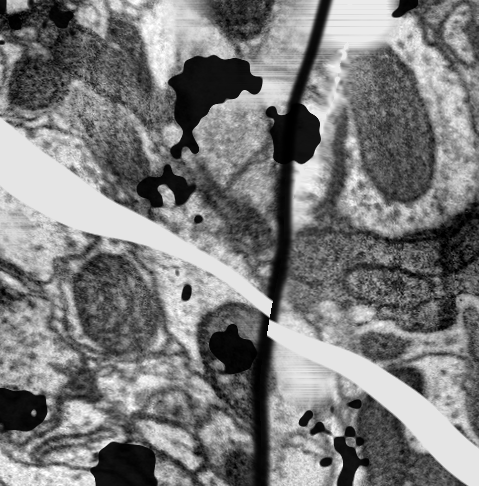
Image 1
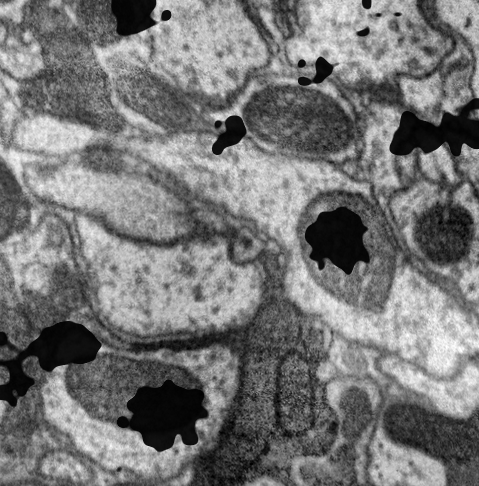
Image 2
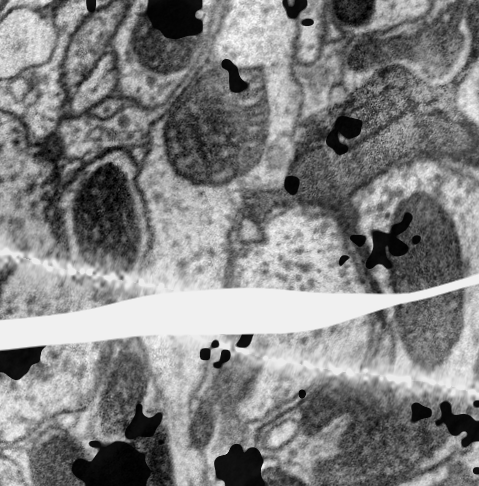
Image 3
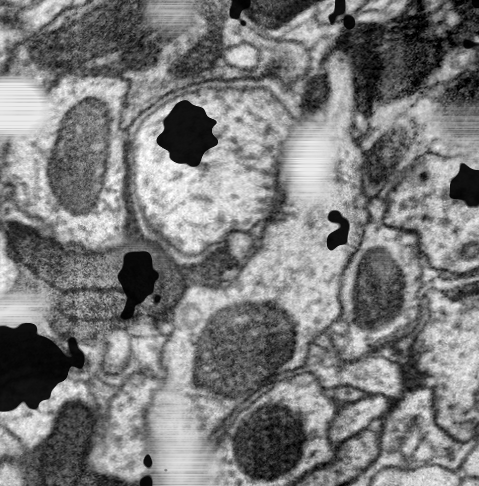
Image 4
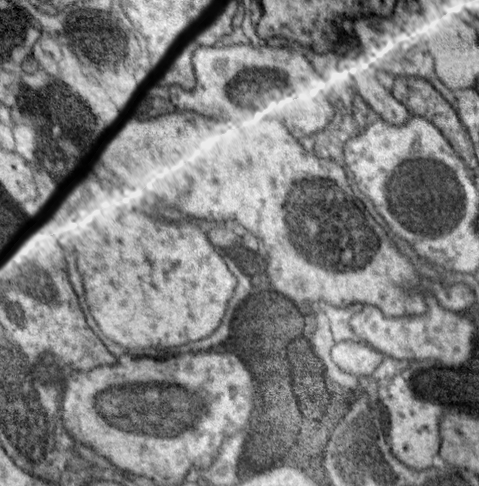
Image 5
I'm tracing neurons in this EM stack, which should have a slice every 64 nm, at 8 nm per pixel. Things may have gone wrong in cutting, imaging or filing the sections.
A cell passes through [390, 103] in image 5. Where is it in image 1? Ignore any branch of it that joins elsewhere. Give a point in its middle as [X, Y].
[178, 444]

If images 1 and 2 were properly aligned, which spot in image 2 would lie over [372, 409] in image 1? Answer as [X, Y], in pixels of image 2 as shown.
[398, 419]

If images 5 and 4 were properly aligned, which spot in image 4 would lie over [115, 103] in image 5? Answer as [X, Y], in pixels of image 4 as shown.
[407, 116]

